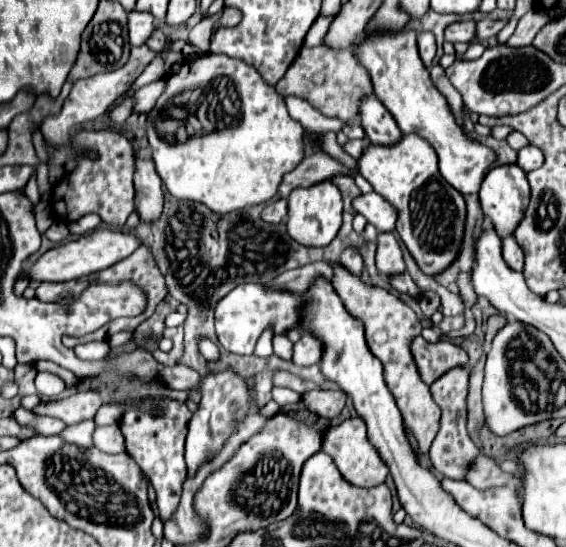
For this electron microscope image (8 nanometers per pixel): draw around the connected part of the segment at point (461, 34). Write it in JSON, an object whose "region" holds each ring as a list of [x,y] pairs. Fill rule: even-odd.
{"region":[[[459,21],[459,23],[453,23],[453,25],[447,27],[445,41],[451,41],[451,43],[457,43],[457,41],[473,43],[475,35],[477,35],[475,21]]]}

